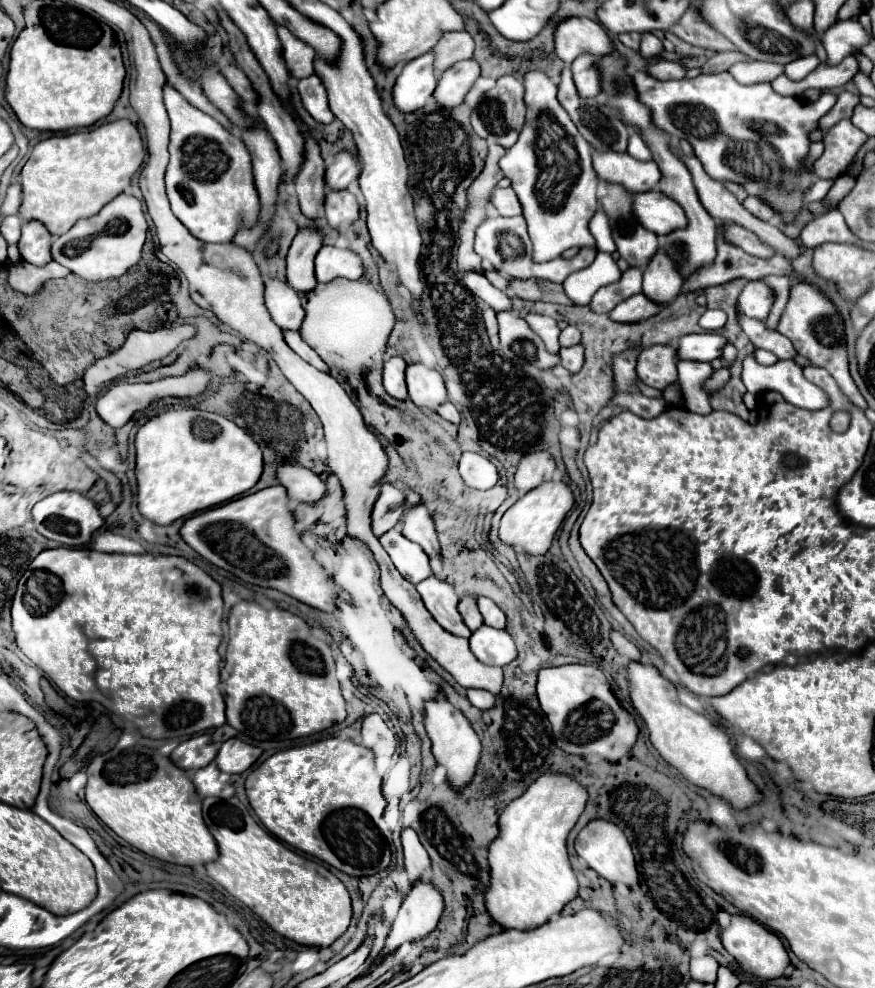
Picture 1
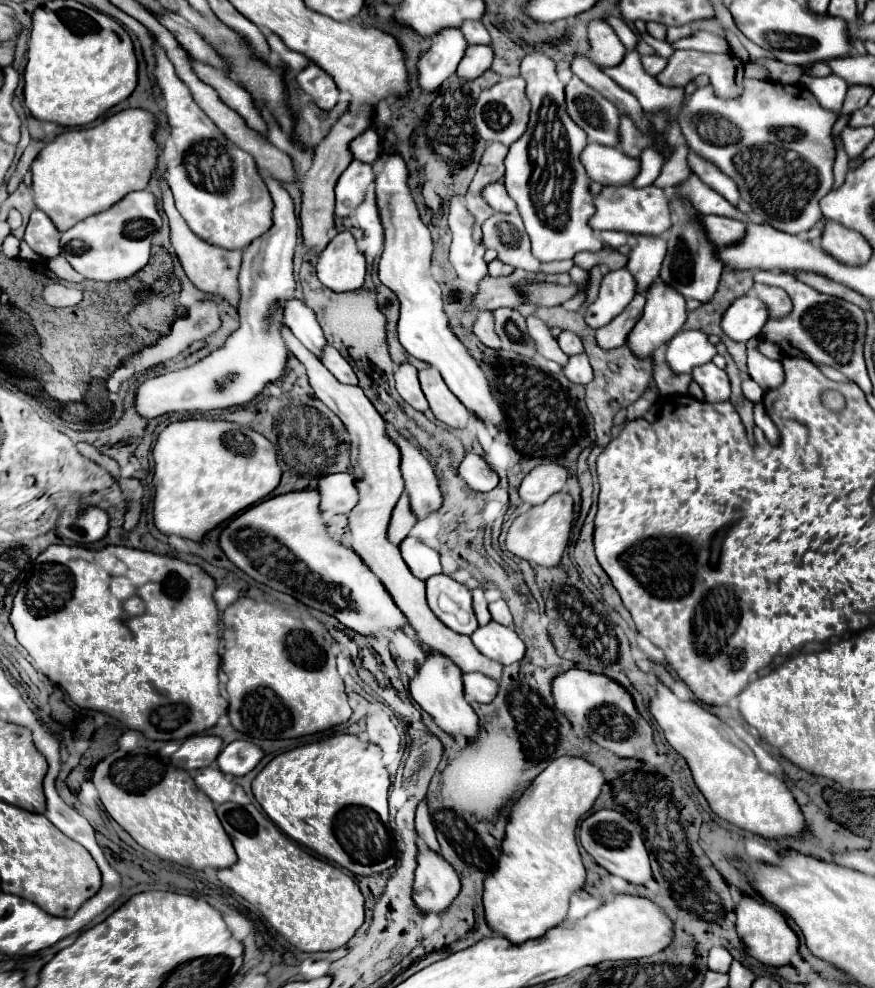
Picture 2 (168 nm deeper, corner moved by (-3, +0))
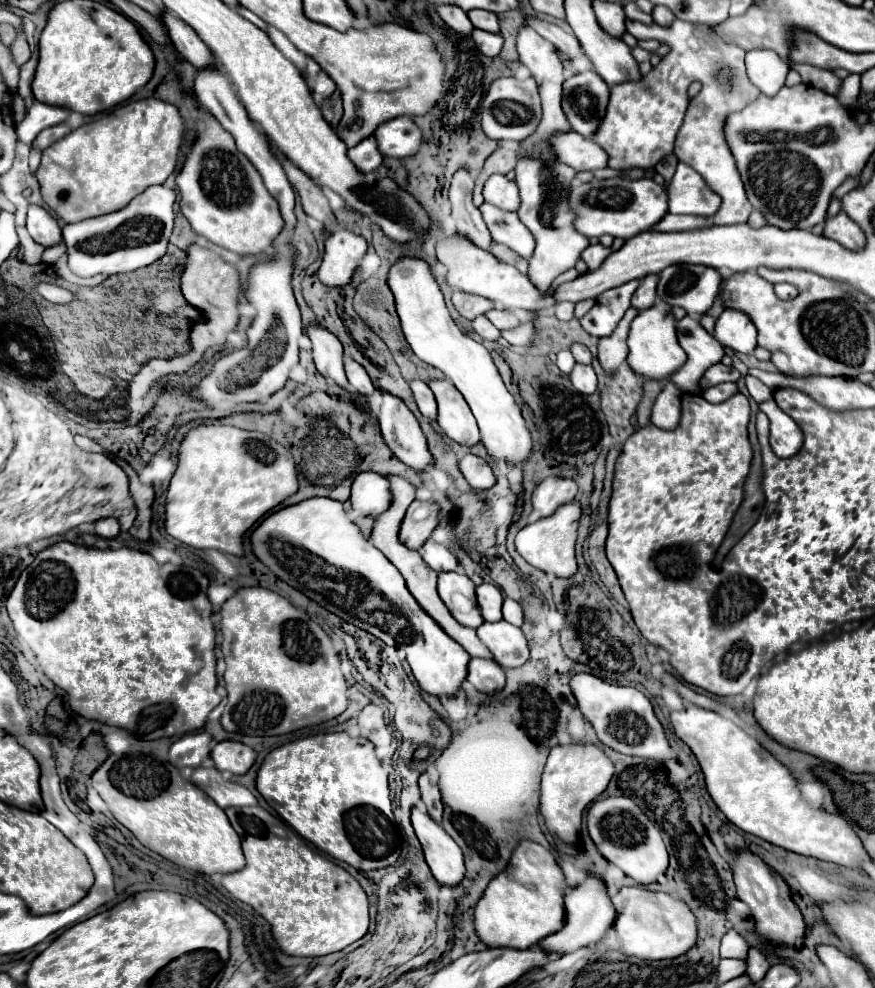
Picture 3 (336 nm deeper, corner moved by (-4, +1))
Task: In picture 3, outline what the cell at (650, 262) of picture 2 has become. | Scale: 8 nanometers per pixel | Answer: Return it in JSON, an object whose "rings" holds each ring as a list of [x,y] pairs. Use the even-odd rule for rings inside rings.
{"rings":[[[650,275],[650,277],[640,279],[640,287],[632,295],[632,307],[636,307],[638,311],[652,307],[656,301],[656,285],[658,285],[658,275]]]}

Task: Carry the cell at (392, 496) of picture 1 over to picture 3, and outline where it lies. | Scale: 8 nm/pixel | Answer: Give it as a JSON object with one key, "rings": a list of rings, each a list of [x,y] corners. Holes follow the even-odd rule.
{"rings":[[[412,501],[400,525],[400,541],[410,549],[420,549],[438,523],[438,505]]]}

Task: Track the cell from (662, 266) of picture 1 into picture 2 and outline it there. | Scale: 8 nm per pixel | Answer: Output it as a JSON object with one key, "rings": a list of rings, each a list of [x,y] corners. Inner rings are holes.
{"rings":[[[653,284],[651,290],[647,290],[647,304],[641,320],[633,326],[633,330],[627,336],[627,344],[631,352],[637,358],[651,358],[657,348],[665,346],[685,324],[687,320],[687,310],[685,310],[685,298],[677,294],[675,290],[669,290],[669,286]]]}

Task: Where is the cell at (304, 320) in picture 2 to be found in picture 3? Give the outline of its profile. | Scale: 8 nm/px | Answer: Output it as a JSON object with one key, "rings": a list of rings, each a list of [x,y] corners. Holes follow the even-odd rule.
{"rings":[[[310,323],[306,327],[306,335],[312,341],[312,353],[314,353],[314,363],[316,369],[332,379],[340,387],[348,387],[348,379],[344,375],[344,365],[342,365],[342,343],[338,341],[336,335],[326,331],[320,323]]]}

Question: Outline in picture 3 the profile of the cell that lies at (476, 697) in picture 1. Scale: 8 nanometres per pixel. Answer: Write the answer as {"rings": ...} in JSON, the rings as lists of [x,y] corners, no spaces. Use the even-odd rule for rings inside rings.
{"rings":[[[472,659],[468,665],[468,681],[480,693],[496,693],[504,687],[504,673],[496,661]]]}

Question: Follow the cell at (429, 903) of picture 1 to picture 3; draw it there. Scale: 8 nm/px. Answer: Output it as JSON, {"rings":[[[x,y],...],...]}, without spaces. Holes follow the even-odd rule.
{"rings":[[[422,805],[412,809],[412,827],[424,849],[426,863],[432,877],[442,887],[456,887],[464,879],[464,859],[460,847],[450,839],[450,835],[430,819]]]}

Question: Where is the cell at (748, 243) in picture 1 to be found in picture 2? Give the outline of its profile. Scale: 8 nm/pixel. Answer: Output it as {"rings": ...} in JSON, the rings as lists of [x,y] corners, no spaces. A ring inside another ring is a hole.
{"rings":[[[701,216],[701,226],[707,240],[715,246],[729,246],[729,242],[737,242],[745,232],[745,224],[741,220],[725,216]]]}

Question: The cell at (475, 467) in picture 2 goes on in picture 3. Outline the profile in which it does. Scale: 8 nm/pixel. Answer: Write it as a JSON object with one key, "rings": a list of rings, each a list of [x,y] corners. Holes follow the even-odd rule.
{"rings":[[[468,453],[460,461],[460,471],[466,477],[466,481],[470,483],[470,487],[474,487],[474,489],[490,489],[496,485],[496,479],[494,479],[490,465],[478,455]]]}

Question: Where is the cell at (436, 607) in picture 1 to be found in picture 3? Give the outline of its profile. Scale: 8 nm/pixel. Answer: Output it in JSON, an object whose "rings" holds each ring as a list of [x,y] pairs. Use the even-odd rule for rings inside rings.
{"rings":[[[456,571],[438,575],[438,595],[448,607],[450,615],[466,627],[480,627],[484,623],[478,603],[476,603],[476,585],[464,575]]]}

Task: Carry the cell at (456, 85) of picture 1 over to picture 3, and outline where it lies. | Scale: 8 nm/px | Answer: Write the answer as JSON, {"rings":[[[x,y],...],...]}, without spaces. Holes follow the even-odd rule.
{"rings":[[[480,29],[472,31],[472,39],[474,39],[476,51],[480,51],[486,57],[498,57],[498,53],[502,49],[502,43],[504,43],[504,39],[500,35],[486,33],[486,31],[480,31]]]}

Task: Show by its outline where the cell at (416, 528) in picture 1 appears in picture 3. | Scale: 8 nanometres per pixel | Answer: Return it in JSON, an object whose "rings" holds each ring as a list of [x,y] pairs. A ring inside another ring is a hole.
{"rings":[[[384,393],[380,407],[380,431],[386,445],[392,453],[416,473],[424,473],[430,465],[434,465],[434,457],[428,451],[426,437],[410,413],[410,409],[394,395]]]}

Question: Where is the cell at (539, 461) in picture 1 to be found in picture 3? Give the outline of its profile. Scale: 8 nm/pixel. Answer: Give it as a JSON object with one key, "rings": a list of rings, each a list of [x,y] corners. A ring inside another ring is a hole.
{"rings":[[[546,477],[532,491],[532,507],[536,517],[548,517],[556,507],[574,499],[578,487],[568,477]]]}

